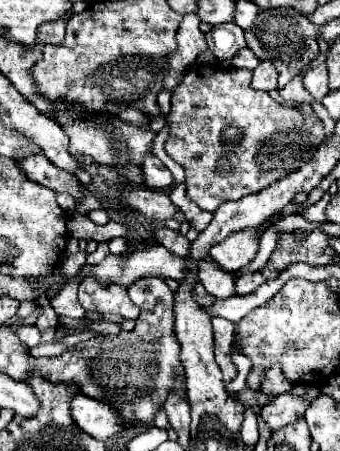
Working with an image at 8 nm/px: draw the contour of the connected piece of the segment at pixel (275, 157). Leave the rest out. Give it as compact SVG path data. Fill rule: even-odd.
M194 64L172 90L172 106L166 116L170 132L164 148L186 170L186 196L202 210L214 212L228 200L240 200L246 194L268 188L272 182L304 166L324 140L324 126L316 114L302 116L298 110L274 102L268 92L254 90L250 82L252 72L244 68L220 70Z

